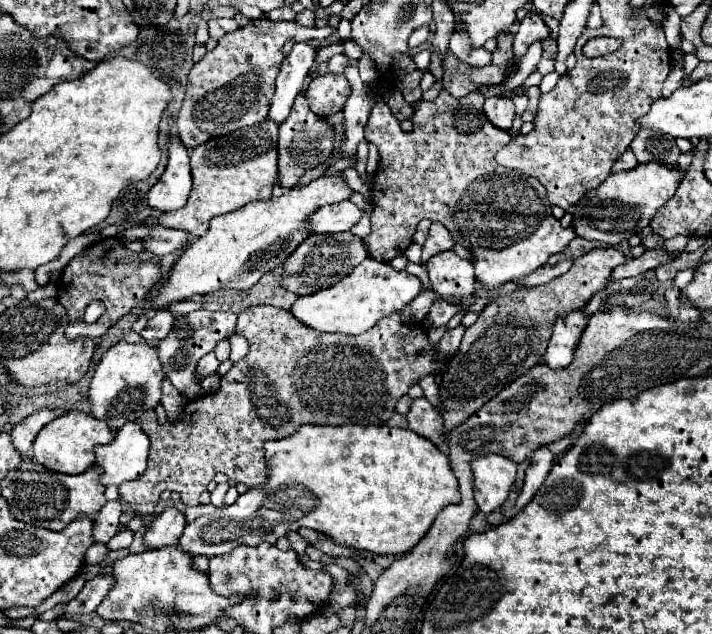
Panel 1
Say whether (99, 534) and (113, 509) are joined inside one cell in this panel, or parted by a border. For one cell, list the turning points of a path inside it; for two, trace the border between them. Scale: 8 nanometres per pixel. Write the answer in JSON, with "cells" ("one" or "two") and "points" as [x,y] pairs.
{"cells":"one","points":[[104,522]]}

